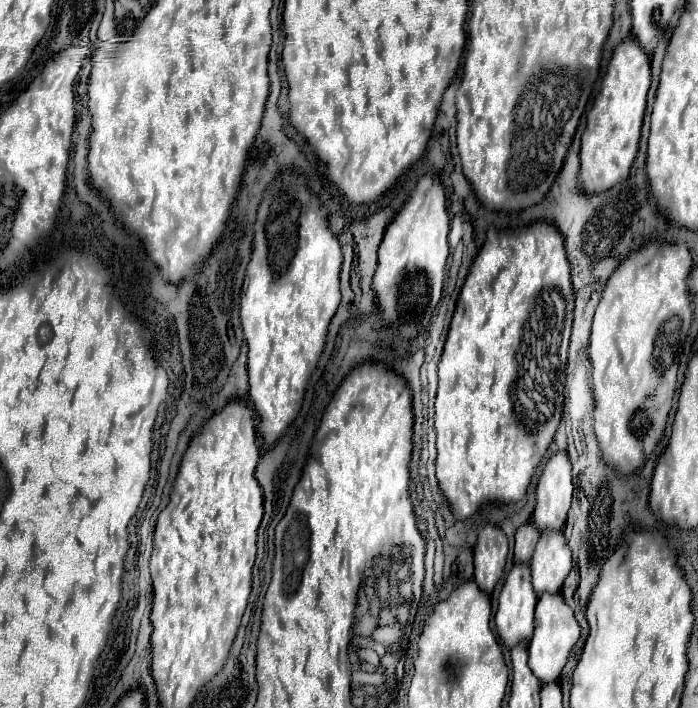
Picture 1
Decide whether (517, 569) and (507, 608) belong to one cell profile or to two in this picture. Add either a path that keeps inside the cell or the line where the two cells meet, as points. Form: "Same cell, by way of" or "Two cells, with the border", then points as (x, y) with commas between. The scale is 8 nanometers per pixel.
Same cell, by way of (513, 606)

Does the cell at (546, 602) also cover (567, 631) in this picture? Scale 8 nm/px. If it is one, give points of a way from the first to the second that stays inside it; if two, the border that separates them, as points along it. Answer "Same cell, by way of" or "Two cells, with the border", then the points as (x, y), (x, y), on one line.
Same cell, by way of (559, 617)

